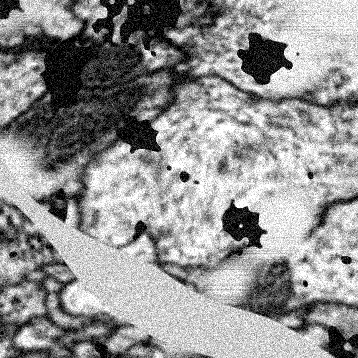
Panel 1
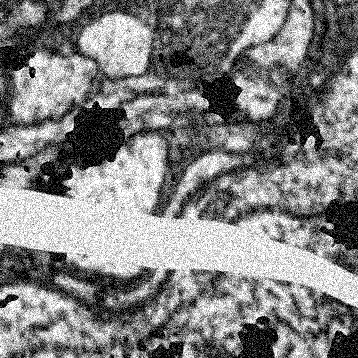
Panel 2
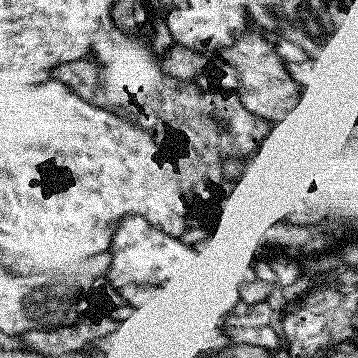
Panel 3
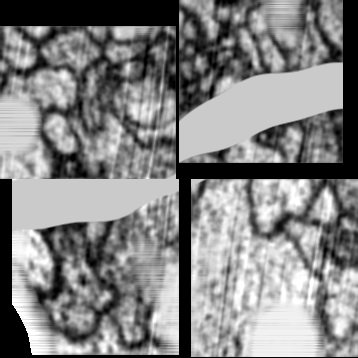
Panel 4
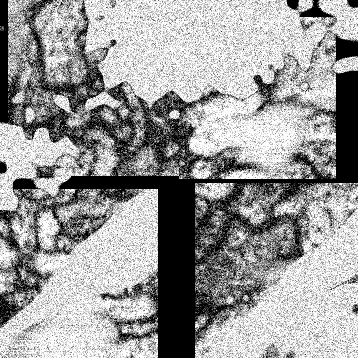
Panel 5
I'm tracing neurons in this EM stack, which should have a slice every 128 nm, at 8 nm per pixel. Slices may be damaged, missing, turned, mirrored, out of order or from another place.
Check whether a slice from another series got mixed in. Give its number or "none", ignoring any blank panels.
2

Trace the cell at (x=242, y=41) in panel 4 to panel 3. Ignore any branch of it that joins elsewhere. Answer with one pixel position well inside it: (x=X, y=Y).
(x=261, y=316)

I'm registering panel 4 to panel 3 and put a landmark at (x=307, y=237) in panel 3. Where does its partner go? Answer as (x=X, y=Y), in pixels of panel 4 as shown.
(x=157, y=62)

